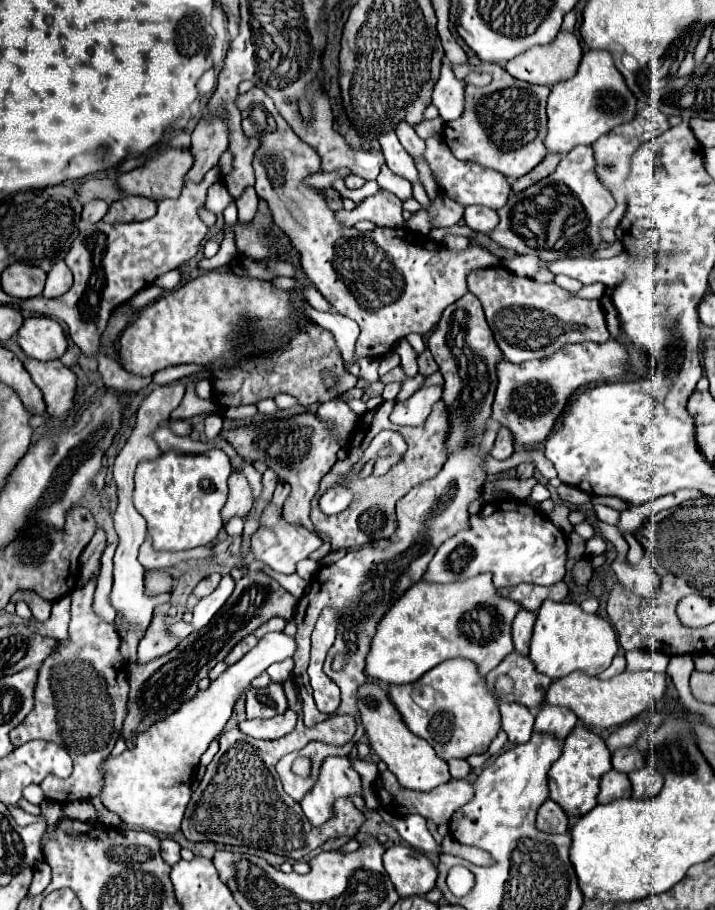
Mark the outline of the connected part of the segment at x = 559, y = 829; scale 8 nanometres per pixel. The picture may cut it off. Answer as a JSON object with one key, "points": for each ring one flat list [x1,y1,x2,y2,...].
{"points":[[547,799,537,813,537,829,545,831,545,833,567,833,567,815,563,813,563,809]]}

